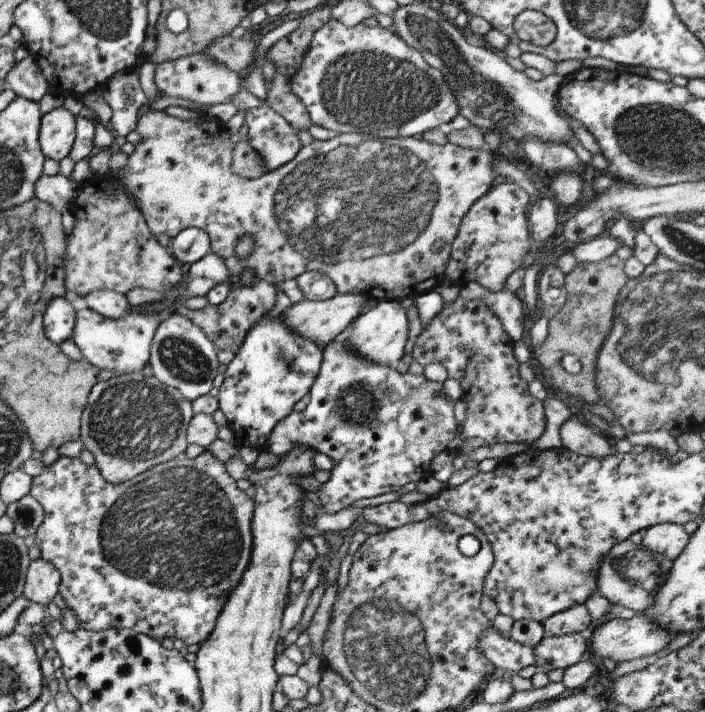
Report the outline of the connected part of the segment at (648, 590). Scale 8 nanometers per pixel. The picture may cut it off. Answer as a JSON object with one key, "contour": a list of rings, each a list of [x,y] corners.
{"contour":[[[625,539],[623,542],[611,546],[601,559],[595,573],[596,588],[598,593],[611,604],[619,604],[636,613],[646,612],[658,586],[661,586],[665,580],[671,563],[669,559],[660,554],[651,553],[650,550],[644,549],[640,545],[634,545]]]}

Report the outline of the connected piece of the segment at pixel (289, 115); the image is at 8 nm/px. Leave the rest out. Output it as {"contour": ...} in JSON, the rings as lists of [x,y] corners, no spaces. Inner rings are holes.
{"contour":[[[277,72],[271,88],[266,92],[265,104],[285,119],[296,131],[308,130],[312,125],[305,105],[290,91],[289,78]]]}

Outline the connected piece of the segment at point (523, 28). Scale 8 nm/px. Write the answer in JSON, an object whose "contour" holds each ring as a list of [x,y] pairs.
{"contour":[[[525,9],[512,22],[516,35],[536,47],[547,46],[556,35],[556,26],[542,12]]]}

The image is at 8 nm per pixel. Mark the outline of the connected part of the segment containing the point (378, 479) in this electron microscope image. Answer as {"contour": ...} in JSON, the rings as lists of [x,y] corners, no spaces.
{"contour":[[[333,341],[322,349],[322,361],[320,362],[320,369],[317,376],[313,381],[313,384],[309,387],[309,402],[303,411],[300,413],[291,412],[278,420],[276,426],[273,426],[269,436],[266,438],[264,448],[265,451],[269,451],[271,454],[283,456],[290,448],[295,445],[311,446],[313,450],[326,454],[335,462],[333,468],[330,470],[330,478],[327,482],[320,484],[315,491],[317,498],[321,502],[321,507],[327,514],[335,514],[344,508],[347,508],[355,500],[359,498],[373,498],[373,496],[379,496],[379,494],[385,494],[386,492],[397,492],[401,486],[407,484],[407,482],[417,482],[431,476],[430,464],[431,459],[439,454],[441,451],[448,450],[447,444],[451,442],[451,439],[459,433],[459,424],[453,418],[453,404],[455,402],[447,399],[439,390],[441,390],[441,383],[435,383],[426,380],[423,375],[413,375],[408,372],[400,374],[396,372],[394,368],[378,365],[374,362],[369,362],[364,358],[358,357],[352,351],[344,345],[344,342]]]}

